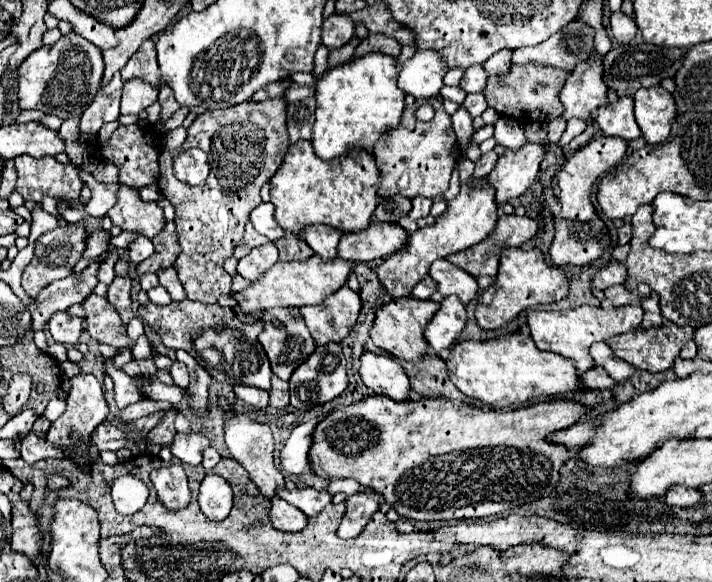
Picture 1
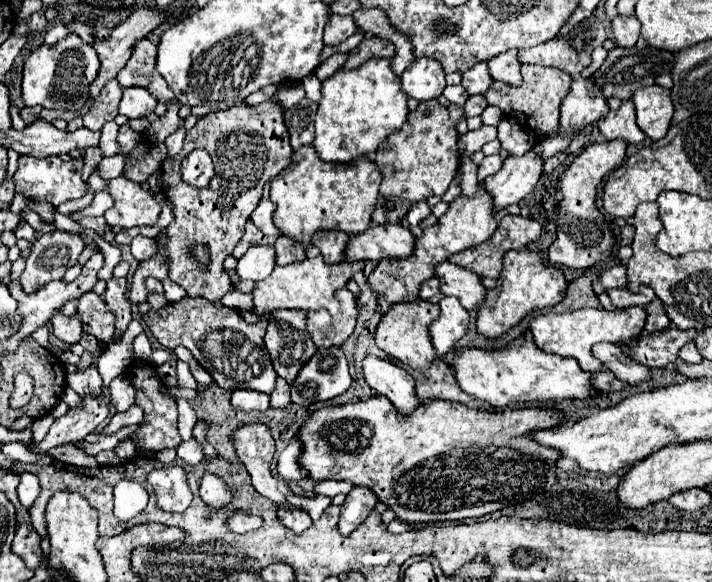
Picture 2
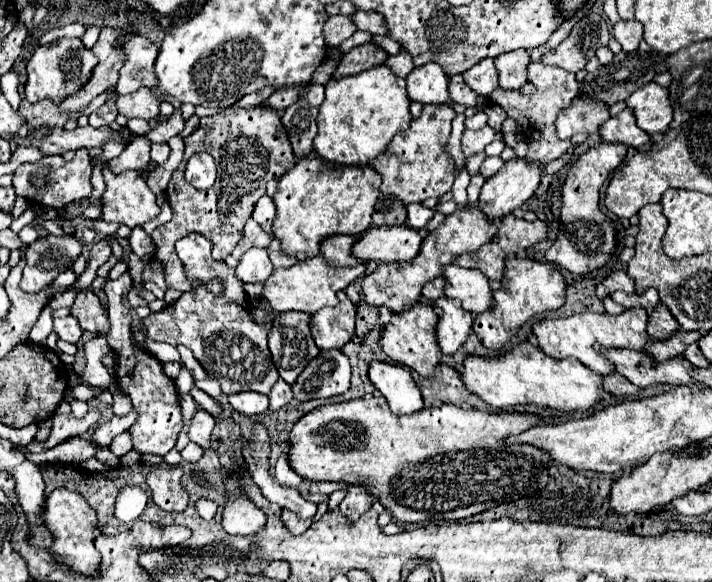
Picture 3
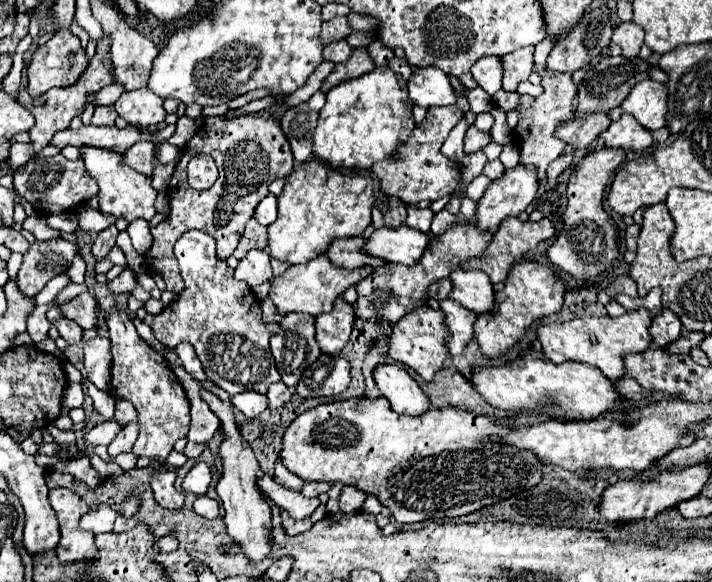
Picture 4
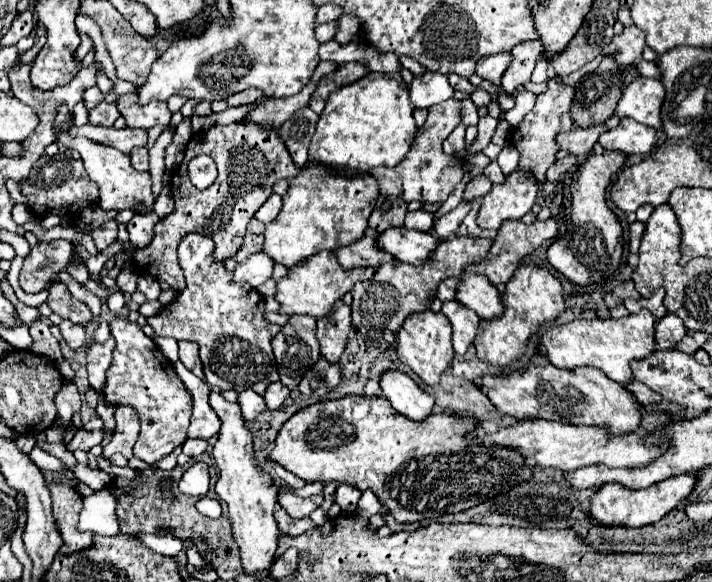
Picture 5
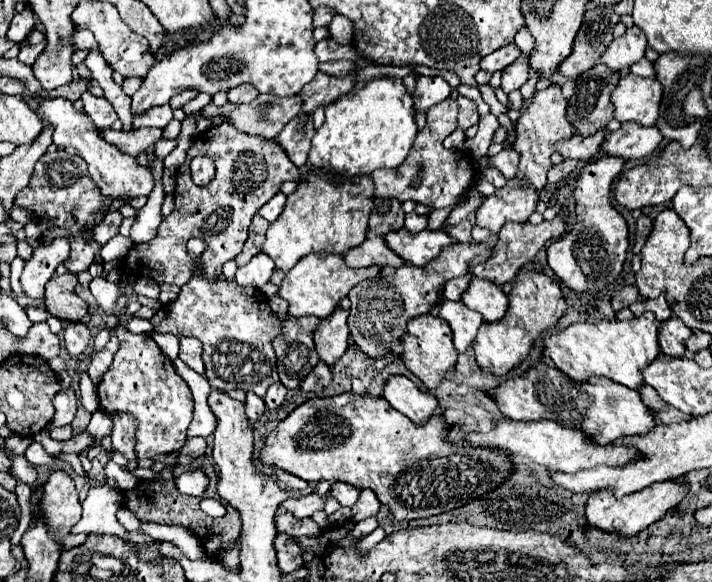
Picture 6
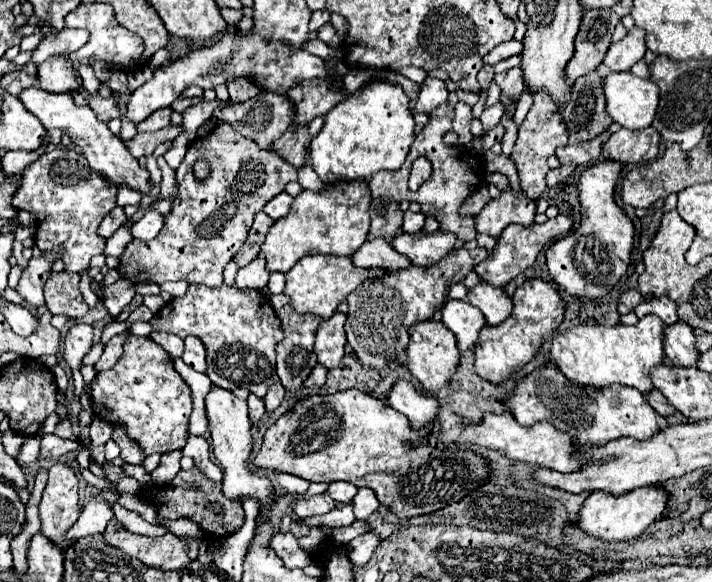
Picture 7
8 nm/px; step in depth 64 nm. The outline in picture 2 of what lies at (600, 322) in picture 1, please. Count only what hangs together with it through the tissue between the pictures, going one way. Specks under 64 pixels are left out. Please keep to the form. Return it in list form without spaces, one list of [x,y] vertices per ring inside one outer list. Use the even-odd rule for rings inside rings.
[[[640,306],[624,308],[620,312],[582,308],[570,314],[554,314],[554,312],[540,314],[530,322],[530,330],[540,350],[558,356],[572,356],[580,362],[580,368],[584,368],[586,372],[600,372],[604,370],[604,364],[598,358],[594,358],[592,344],[596,342],[610,342],[618,346],[628,344],[636,340],[640,334],[644,334],[644,322],[646,322],[646,310]]]

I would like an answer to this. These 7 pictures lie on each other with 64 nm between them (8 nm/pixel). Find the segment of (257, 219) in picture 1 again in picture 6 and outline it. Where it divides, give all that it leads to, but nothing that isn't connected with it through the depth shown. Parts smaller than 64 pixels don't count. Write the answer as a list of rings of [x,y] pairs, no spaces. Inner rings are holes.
[[[278,192],[270,202],[266,202],[266,204],[258,210],[258,214],[264,216],[268,222],[274,222],[274,220],[284,212],[284,206],[286,206],[286,194]]]

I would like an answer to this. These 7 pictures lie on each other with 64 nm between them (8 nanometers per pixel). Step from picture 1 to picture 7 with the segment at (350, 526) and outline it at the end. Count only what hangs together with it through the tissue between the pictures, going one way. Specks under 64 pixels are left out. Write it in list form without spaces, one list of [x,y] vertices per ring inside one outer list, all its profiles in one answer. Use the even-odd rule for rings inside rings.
[[[330,482],[326,494],[336,502],[350,502],[356,496],[356,486],[348,482]]]

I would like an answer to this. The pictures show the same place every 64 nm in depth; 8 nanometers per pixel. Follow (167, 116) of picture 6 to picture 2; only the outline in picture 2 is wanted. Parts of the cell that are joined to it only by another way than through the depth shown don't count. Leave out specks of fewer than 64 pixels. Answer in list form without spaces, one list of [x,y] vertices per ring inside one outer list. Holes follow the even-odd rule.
[[[130,88],[120,100],[120,114],[126,118],[146,118],[154,114],[156,98],[146,88]]]

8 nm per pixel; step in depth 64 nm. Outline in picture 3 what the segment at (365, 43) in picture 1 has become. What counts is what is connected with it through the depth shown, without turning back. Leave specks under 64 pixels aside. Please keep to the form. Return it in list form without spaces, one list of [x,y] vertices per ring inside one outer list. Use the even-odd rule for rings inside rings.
[[[374,42],[364,44],[364,46],[356,46],[348,54],[344,54],[344,58],[340,60],[340,64],[338,64],[332,78],[358,74],[362,70],[372,68],[374,64],[382,64],[386,58],[388,58],[388,54],[380,46],[376,46]]]

